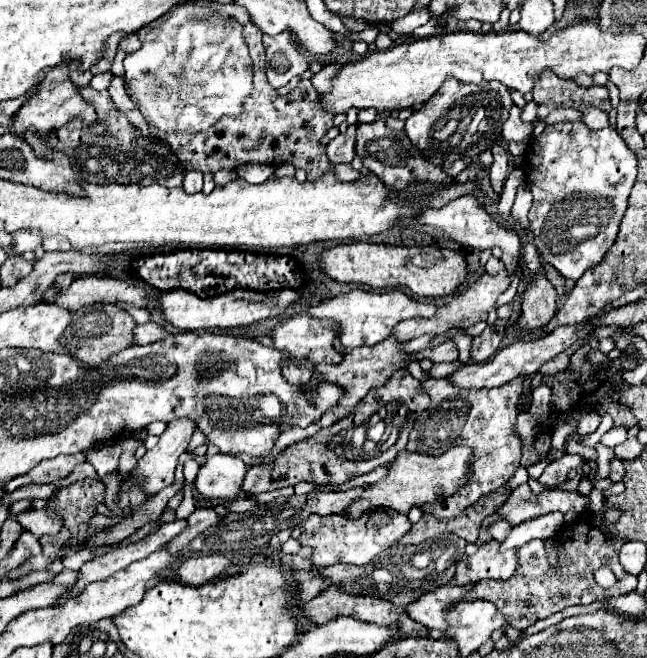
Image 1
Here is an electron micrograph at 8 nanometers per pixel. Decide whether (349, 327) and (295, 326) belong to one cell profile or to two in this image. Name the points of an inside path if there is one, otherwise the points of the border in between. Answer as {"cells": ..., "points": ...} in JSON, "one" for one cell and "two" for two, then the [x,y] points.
{"cells":"two","points":[[307,314],[312,315],[312,317],[329,319],[339,324],[340,332],[335,340],[335,348],[338,353],[344,356]]}

